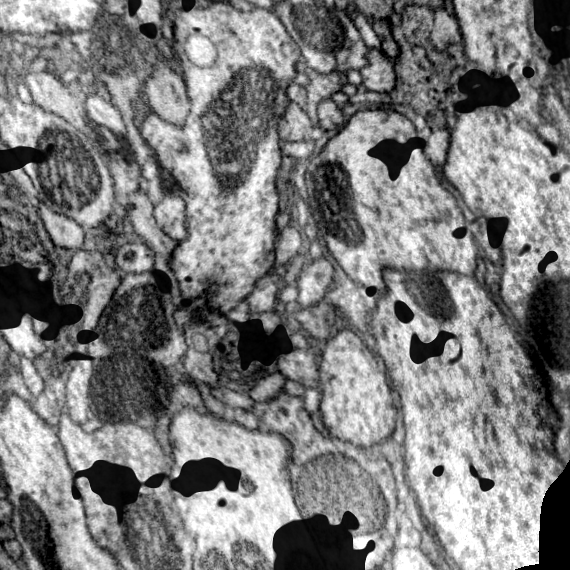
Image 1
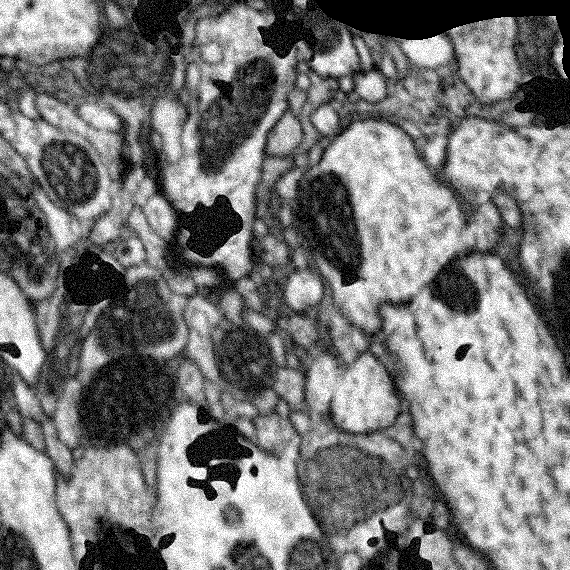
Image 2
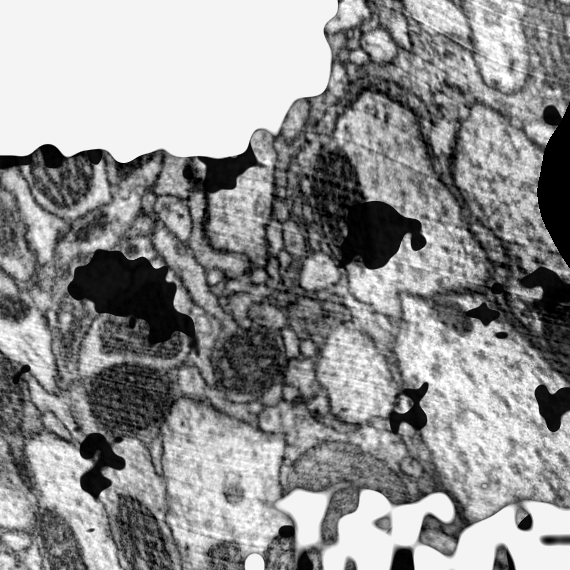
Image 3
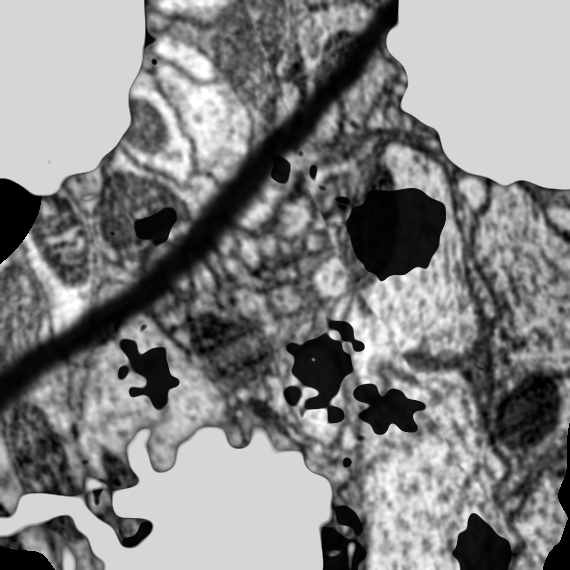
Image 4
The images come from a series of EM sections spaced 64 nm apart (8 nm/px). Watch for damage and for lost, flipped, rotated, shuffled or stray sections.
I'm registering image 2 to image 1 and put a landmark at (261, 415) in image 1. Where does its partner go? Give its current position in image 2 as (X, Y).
(254, 430)

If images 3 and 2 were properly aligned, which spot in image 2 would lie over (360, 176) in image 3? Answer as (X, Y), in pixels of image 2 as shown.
(357, 191)

